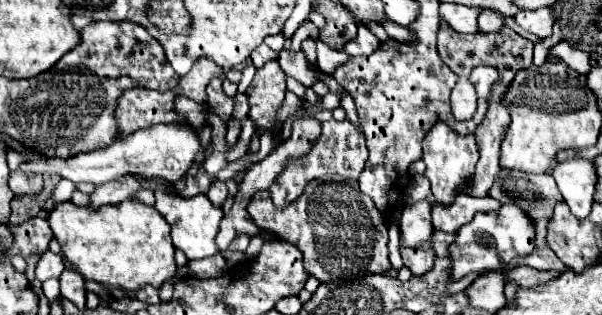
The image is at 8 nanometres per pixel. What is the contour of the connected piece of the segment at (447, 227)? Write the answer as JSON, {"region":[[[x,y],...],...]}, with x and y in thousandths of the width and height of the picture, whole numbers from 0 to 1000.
{"region":[[[761,616],[748,654],[734,654],[728,641],[718,648],[718,717],[734,737],[757,737],[757,724],[784,705],[791,673],[817,673],[834,648],[821,629],[784,629]]]}

